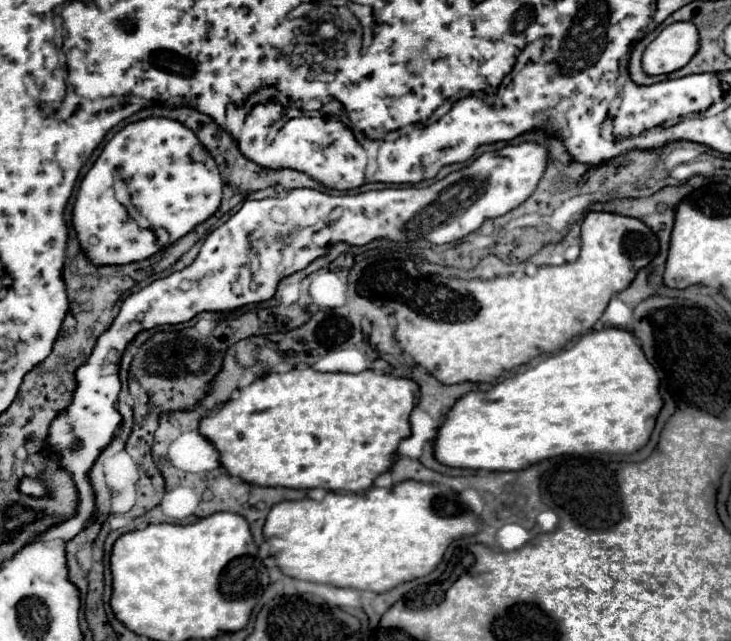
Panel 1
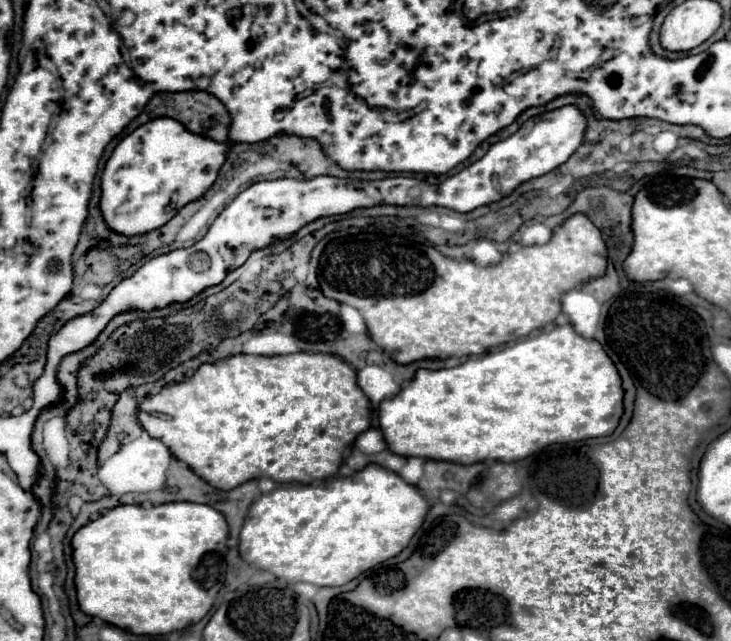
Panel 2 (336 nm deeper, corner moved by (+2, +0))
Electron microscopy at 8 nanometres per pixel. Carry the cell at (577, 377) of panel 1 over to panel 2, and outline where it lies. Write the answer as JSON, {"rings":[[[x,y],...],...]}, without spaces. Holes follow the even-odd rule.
{"rings":[[[558,325],[548,333],[542,331],[538,337],[520,339],[502,351],[482,355],[482,359],[468,357],[454,369],[420,369],[408,387],[378,407],[380,429],[392,453],[460,465],[474,465],[486,459],[512,463],[554,443],[608,437],[618,427],[622,415],[624,389],[614,361],[596,339],[578,335],[570,325]]]}

